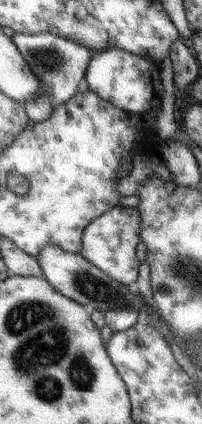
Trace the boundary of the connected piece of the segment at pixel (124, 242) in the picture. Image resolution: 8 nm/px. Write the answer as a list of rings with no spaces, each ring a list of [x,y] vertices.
[[[116,206],[87,225],[83,233],[83,247],[79,254],[113,278],[128,285],[139,277],[139,260],[136,247],[140,240],[141,213],[132,206]]]

